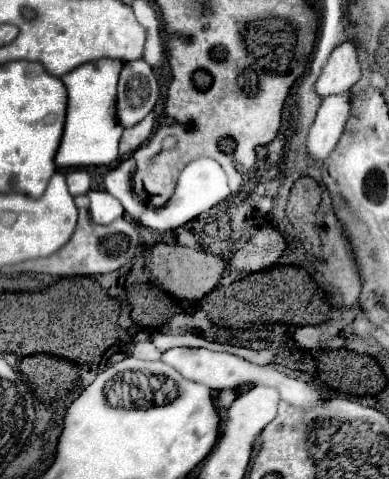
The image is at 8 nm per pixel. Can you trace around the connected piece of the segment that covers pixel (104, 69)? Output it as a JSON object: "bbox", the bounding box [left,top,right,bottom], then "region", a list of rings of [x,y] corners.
{"bbox":[56,60,124,168],"region":[[[98,60],[88,62],[66,76],[62,82],[68,90],[68,114],[62,134],[62,142],[56,154],[56,164],[60,168],[76,166],[98,166],[112,164],[118,158],[118,140],[124,132],[116,116],[116,84],[122,64],[118,60]]]}

